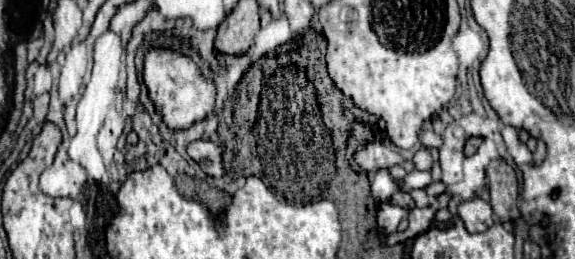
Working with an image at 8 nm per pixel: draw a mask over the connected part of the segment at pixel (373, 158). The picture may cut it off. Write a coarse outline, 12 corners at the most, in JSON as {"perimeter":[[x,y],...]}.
{"perimeter":[[366,141],[366,147],[356,153],[356,163],[366,173],[396,163],[412,171],[414,165],[402,159],[392,149]]}

